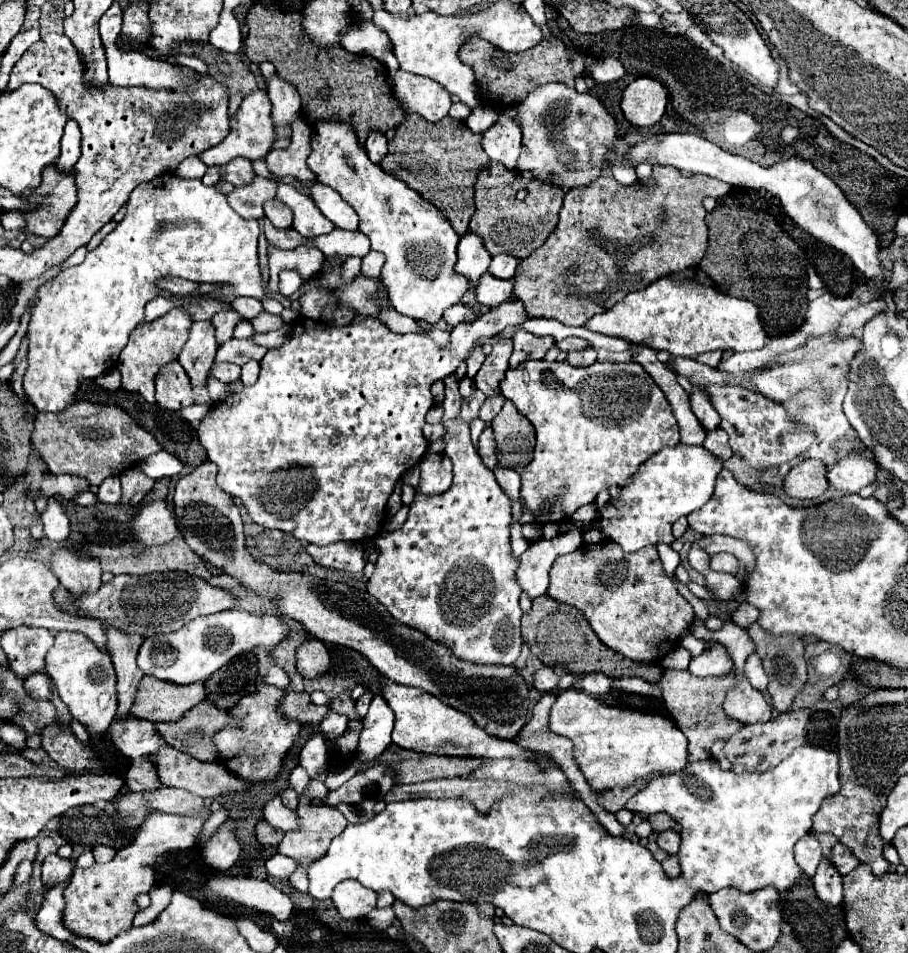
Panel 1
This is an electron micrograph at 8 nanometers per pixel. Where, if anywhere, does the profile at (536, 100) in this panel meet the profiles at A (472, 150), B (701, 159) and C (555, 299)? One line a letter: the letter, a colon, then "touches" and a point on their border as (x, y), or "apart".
A: apart
B: touches (591, 156)
C: touches (584, 185)

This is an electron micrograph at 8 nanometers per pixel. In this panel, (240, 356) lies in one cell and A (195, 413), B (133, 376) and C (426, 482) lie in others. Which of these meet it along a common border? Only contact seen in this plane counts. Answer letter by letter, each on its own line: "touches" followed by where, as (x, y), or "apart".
A: apart
B: apart
C: apart

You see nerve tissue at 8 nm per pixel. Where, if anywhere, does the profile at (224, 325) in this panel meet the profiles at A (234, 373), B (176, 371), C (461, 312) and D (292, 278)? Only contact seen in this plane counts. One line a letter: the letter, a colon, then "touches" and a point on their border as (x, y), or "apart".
A: apart
B: apart
C: apart
D: apart

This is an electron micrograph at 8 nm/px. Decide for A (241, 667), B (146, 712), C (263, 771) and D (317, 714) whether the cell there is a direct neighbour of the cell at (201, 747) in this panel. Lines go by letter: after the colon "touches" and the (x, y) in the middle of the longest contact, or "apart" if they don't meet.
A: touches (217, 706)
B: touches (183, 714)
C: touches (220, 730)
D: apart

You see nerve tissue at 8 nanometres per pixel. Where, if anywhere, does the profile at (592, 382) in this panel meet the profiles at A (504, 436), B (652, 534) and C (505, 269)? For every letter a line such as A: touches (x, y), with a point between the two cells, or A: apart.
A: touches (531, 425)
B: touches (647, 458)
C: apart

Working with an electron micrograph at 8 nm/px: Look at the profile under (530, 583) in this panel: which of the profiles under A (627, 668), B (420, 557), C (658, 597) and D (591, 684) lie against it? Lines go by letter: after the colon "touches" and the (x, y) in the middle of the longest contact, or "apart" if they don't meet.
A: touches (539, 596)
B: touches (515, 576)
C: touches (554, 561)
D: apart

